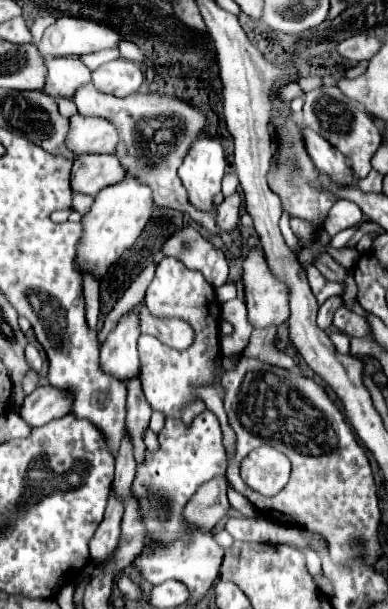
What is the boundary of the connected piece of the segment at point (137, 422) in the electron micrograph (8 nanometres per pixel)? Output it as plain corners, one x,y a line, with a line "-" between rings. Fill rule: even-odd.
138,379
128,381
128,417
126,417
126,425
128,425
130,439
134,441
134,459
136,459
138,465
146,457
144,431
148,429
150,415
152,415
152,409
146,403
146,397
142,393
140,381

